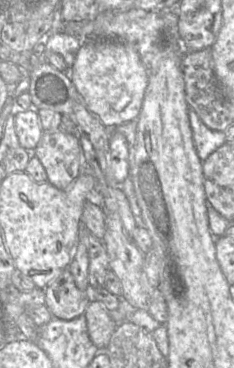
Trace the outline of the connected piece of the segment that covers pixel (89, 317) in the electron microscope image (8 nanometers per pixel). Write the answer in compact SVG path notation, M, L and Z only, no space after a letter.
M90 301L85 311L88 335L99 351L105 351L116 330L117 323L102 302Z

